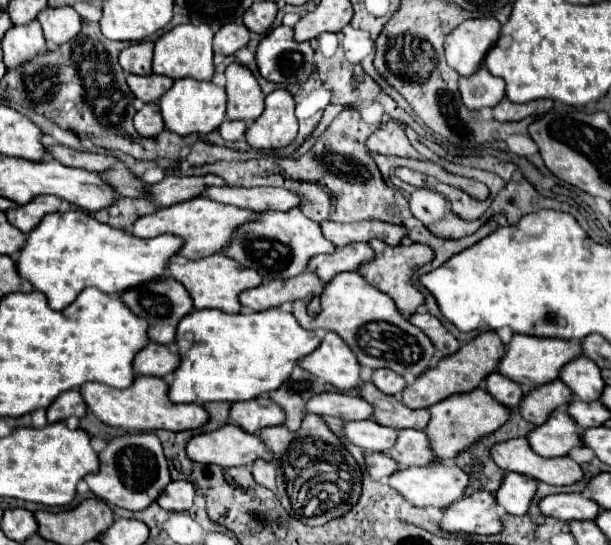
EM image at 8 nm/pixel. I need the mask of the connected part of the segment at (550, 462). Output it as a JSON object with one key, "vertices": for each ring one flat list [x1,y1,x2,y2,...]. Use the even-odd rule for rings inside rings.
{"vertices":[[509,439,505,443,499,443,491,449,491,457,493,461,505,469,505,471,515,471,515,473,521,473,521,475,527,475,531,479,537,479,541,483,547,483,547,485,573,485,577,481,583,479,583,469,571,459,571,457,557,457,557,459,543,459,539,457,527,439]]}

